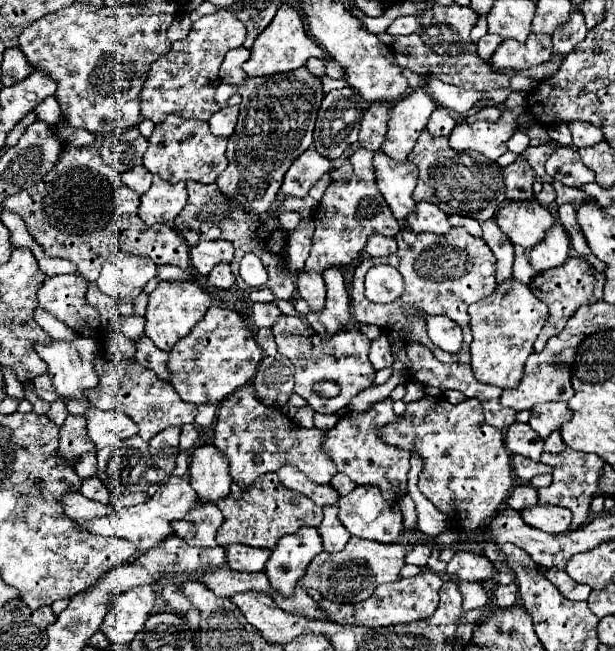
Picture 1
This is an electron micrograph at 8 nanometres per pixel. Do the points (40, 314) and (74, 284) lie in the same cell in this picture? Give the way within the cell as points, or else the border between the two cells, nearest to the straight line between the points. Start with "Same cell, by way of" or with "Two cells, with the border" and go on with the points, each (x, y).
Two cells, with the border (38, 308), (50, 311), (57, 319), (66, 323), (67, 327), (77, 332), (78, 336)

